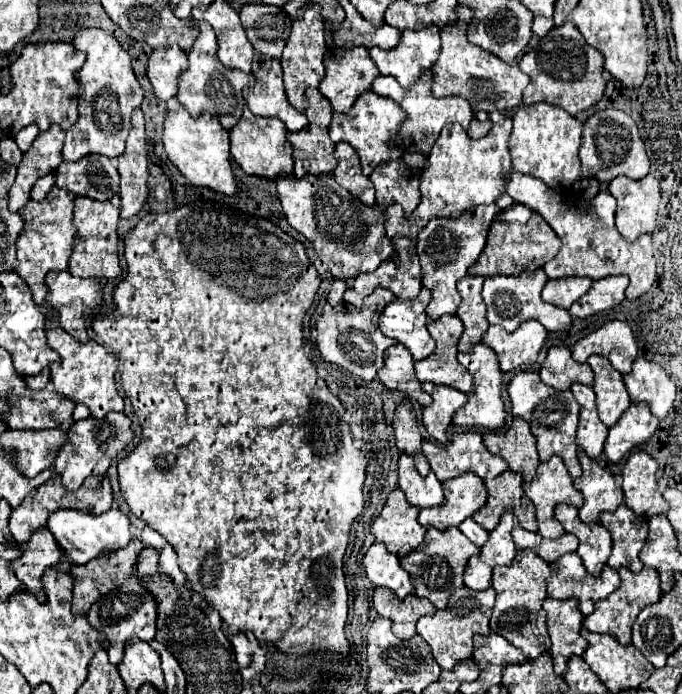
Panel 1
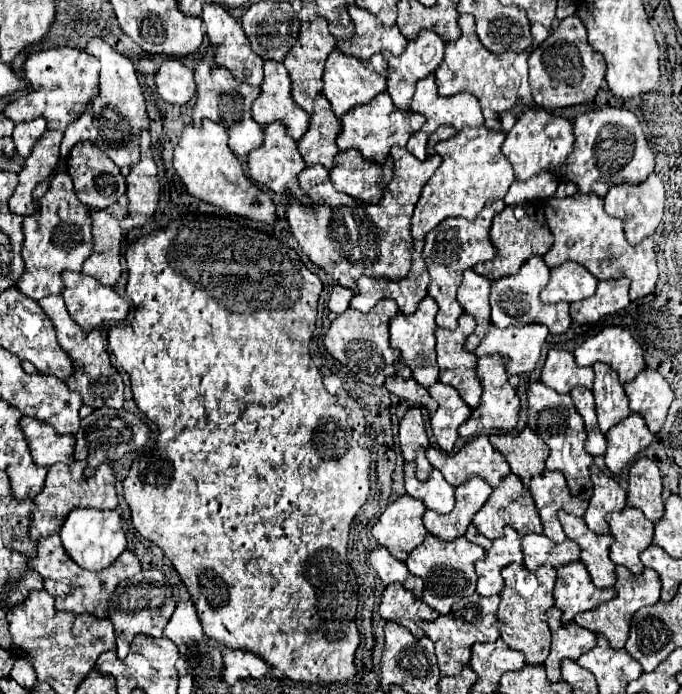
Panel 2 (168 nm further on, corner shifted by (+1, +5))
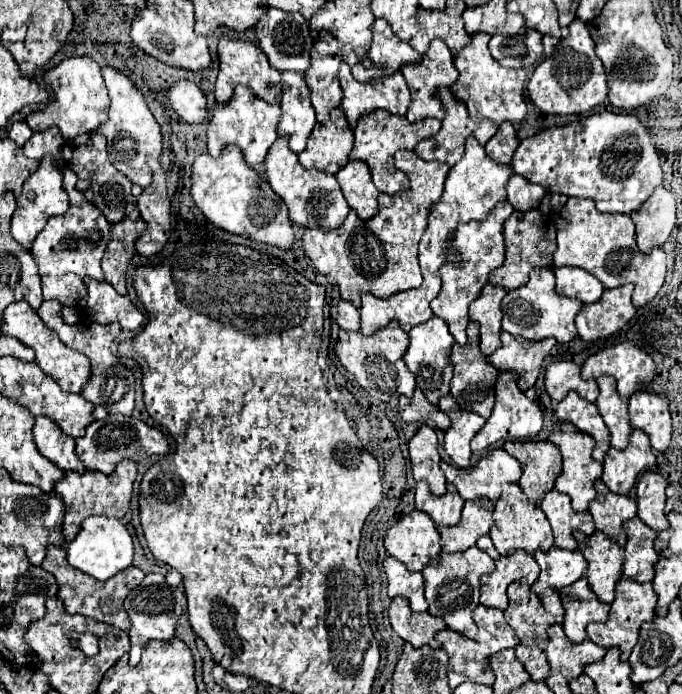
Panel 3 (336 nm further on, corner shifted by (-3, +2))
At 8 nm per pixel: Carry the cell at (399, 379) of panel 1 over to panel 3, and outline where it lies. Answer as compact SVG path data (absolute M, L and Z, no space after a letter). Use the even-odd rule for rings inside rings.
M414 392L412 398L400 398L400 416L406 424L426 422L440 430L450 428L450 418L444 412L440 412L436 406L428 404L422 392Z

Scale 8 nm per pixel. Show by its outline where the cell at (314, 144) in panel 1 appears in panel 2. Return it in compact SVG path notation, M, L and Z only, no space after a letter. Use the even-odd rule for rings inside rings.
M320 93L314 101L310 127L298 141L298 149L306 167L316 163L324 165L326 169L334 167L334 157L338 153L336 147L338 131L340 131L340 121L332 111L330 101Z

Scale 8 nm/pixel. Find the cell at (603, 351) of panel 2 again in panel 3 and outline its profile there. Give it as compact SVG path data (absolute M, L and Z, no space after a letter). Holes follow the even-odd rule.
M622 342L610 348L600 350L598 354L590 356L582 366L584 380L596 380L604 374L610 374L618 382L618 394L622 398L630 398L634 392L646 390L654 374L656 366L654 360L630 342Z

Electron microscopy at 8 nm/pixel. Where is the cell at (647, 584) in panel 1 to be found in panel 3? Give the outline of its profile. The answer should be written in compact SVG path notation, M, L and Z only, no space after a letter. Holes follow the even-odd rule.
M622 578L616 584L616 598L610 606L608 620L602 624L588 626L588 638L602 648L612 648L612 646L620 648L620 658L628 660L632 648L636 646L642 622L650 622L654 618L654 606L656 606L656 592L652 590L652 584L638 584L628 578Z

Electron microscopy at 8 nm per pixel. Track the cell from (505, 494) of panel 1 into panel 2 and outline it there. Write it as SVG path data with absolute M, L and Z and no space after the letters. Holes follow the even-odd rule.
M512 473L492 491L492 495L484 503L484 507L474 515L472 525L488 539L498 539L502 535L504 525L512 525L520 535L542 533L542 523L540 523L540 517L536 515L536 507L530 497L530 491L524 489L524 483Z

